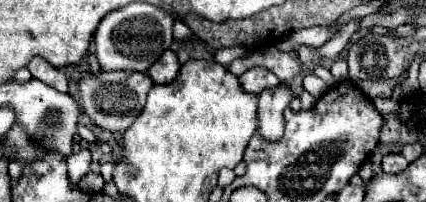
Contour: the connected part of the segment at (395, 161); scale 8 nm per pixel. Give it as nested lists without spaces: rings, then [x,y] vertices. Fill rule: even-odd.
[[[389,153],[383,157],[383,171],[385,173],[401,173],[403,169],[407,169],[407,159],[401,153]]]

